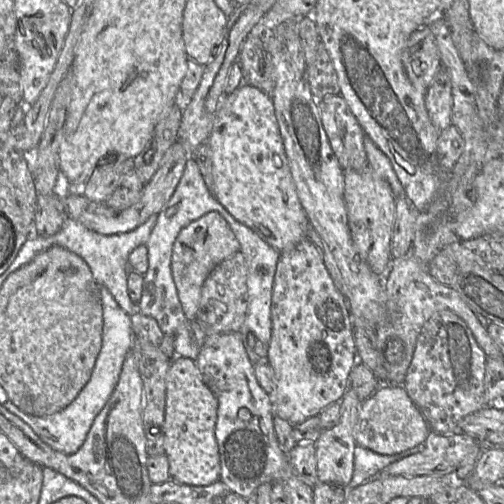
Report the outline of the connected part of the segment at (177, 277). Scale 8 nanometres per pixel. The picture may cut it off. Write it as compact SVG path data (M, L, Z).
M209 212L181 229L173 244L171 272L184 315L195 320L201 289L210 272L222 261L240 251L240 245L227 221L218 212Z

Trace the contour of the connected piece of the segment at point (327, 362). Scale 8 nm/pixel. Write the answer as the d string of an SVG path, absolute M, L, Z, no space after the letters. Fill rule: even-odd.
M308 238L297 244L290 250L280 252L274 276L272 301L271 301L271 321L272 333L268 343L267 363L272 367L276 379L276 389L271 395L274 416L288 421L292 426L298 425L308 418L318 416L322 410L334 402L340 402L345 391L348 389L348 376L354 366L354 356L356 352L353 325L350 314L347 310L344 297L336 288L317 247Z

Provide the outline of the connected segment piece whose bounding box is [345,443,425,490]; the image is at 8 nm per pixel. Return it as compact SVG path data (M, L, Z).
M422 443L401 453L384 455L356 445L354 450L354 470L352 479L345 488L349 490L367 482L388 465L419 453L423 451L424 448L425 443Z

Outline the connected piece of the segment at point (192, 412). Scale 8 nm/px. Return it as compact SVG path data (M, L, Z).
M176 356L166 374L163 444L170 479L191 486L209 486L220 480L220 454L215 436L218 402L201 378L196 362Z

